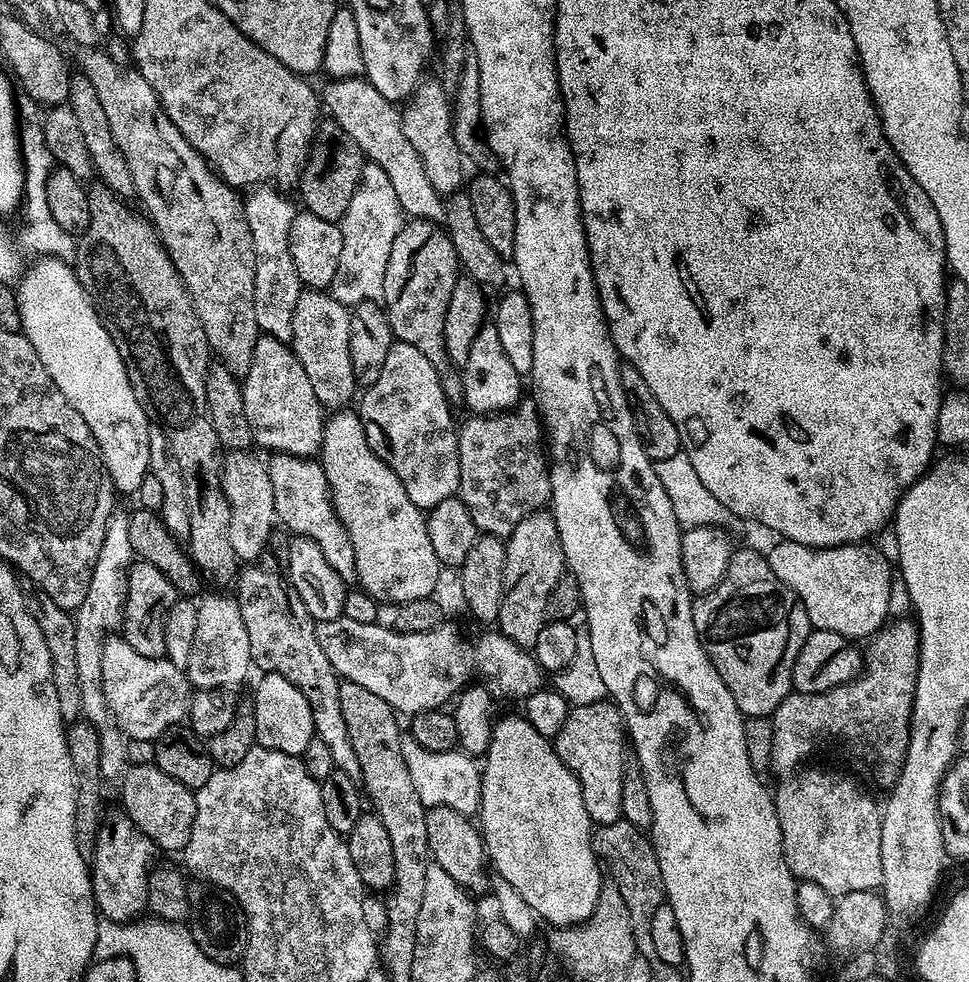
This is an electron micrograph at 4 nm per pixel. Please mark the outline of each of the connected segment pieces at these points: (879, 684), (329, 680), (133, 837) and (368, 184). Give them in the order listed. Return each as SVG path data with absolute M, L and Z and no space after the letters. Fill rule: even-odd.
M911 619L894 620L885 623L884 627L871 637L869 644L872 645L869 646L868 652L866 648L863 653L864 666L860 675L822 694L802 694L793 691L792 695L776 707L776 711L770 717L774 730L772 768L775 771L784 772L783 774L791 773L801 767L800 760L822 751L823 748L833 748L834 751L841 752L846 759L852 760L853 766L858 771L865 772L878 787L884 788L883 790L891 789L896 783L908 749L910 734L908 719L912 717L912 703L920 661L920 629Z
M265 554L245 568L248 569L245 572L243 569L235 581L234 592L240 602L242 622L246 622L246 635L250 637L253 665L260 668L261 673L282 674L286 682L294 682L294 686L302 690L302 698L310 702L315 739L326 742L337 772L350 774L352 780L359 781L358 757L354 755L354 746L350 746L350 734L346 730L346 721L342 719L342 702L338 702L342 680L318 646L317 622L292 589L280 556Z
M117 814L109 819L98 834L96 854L90 861L92 893L96 911L103 919L126 924L145 915L148 907L148 873L154 867L158 849L156 843L130 817ZM153 859L153 860L152 860Z
M371 162L365 163L358 190L346 206L346 214L338 221L342 230L342 258L338 258L338 274L330 295L340 304L355 306L367 300L379 301L384 295L386 262L390 262L390 246L398 238L398 230L406 223L406 214L394 194L390 178L382 168Z

